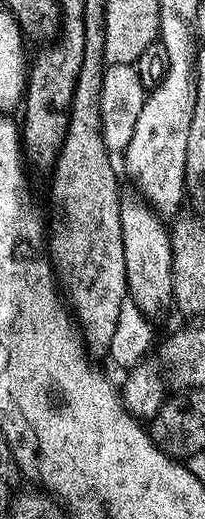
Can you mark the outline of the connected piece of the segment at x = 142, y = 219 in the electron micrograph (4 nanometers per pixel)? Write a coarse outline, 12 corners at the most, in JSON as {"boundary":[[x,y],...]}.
{"boundary":[[121,190],[128,297],[151,320],[174,305],[169,226]]}

